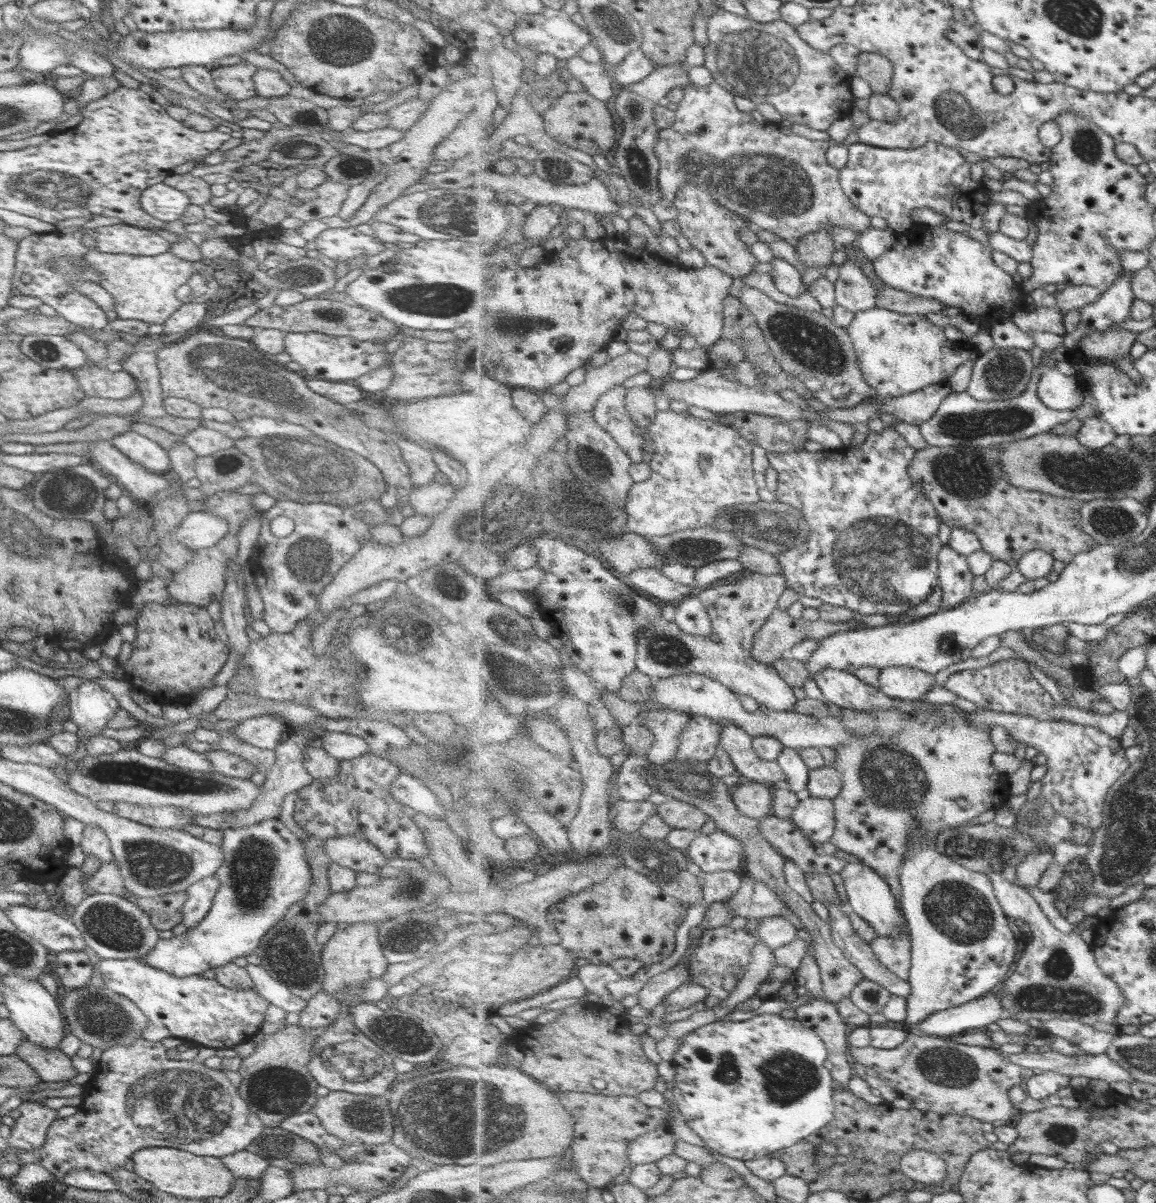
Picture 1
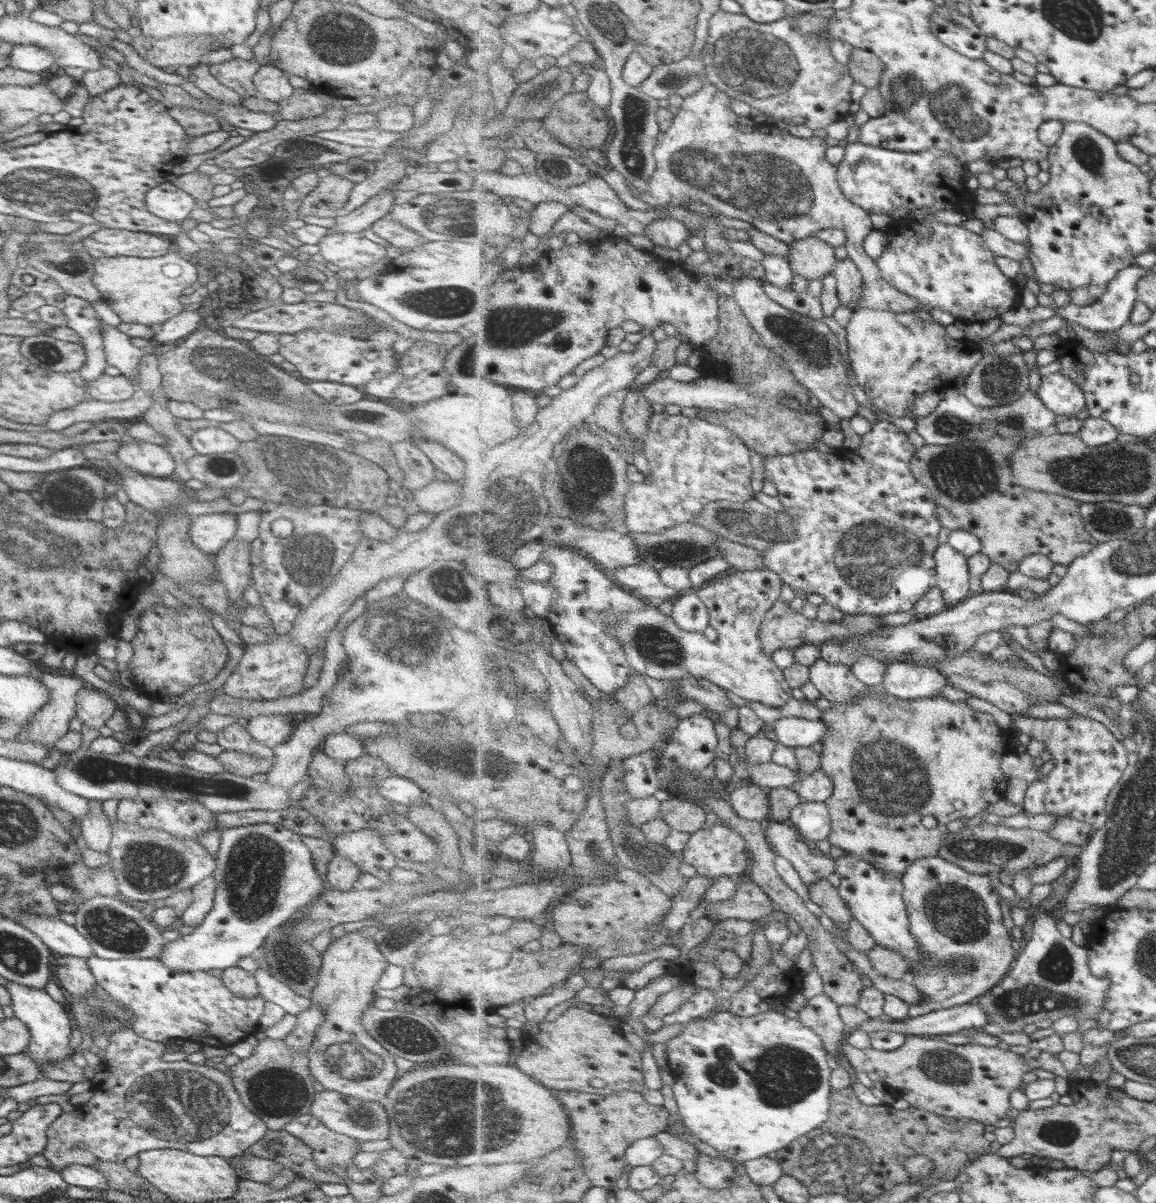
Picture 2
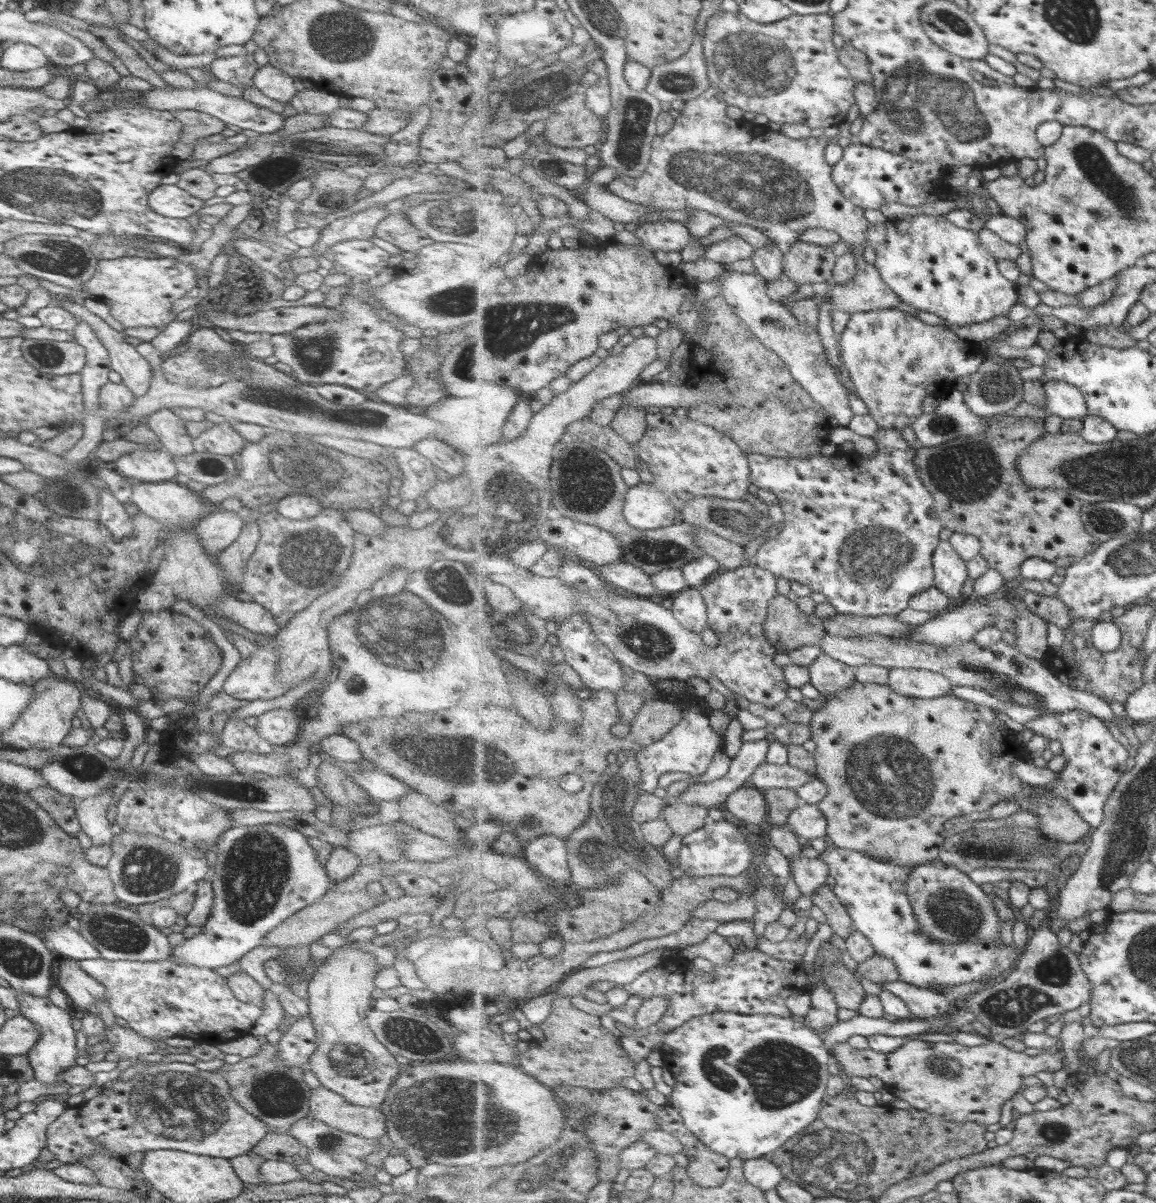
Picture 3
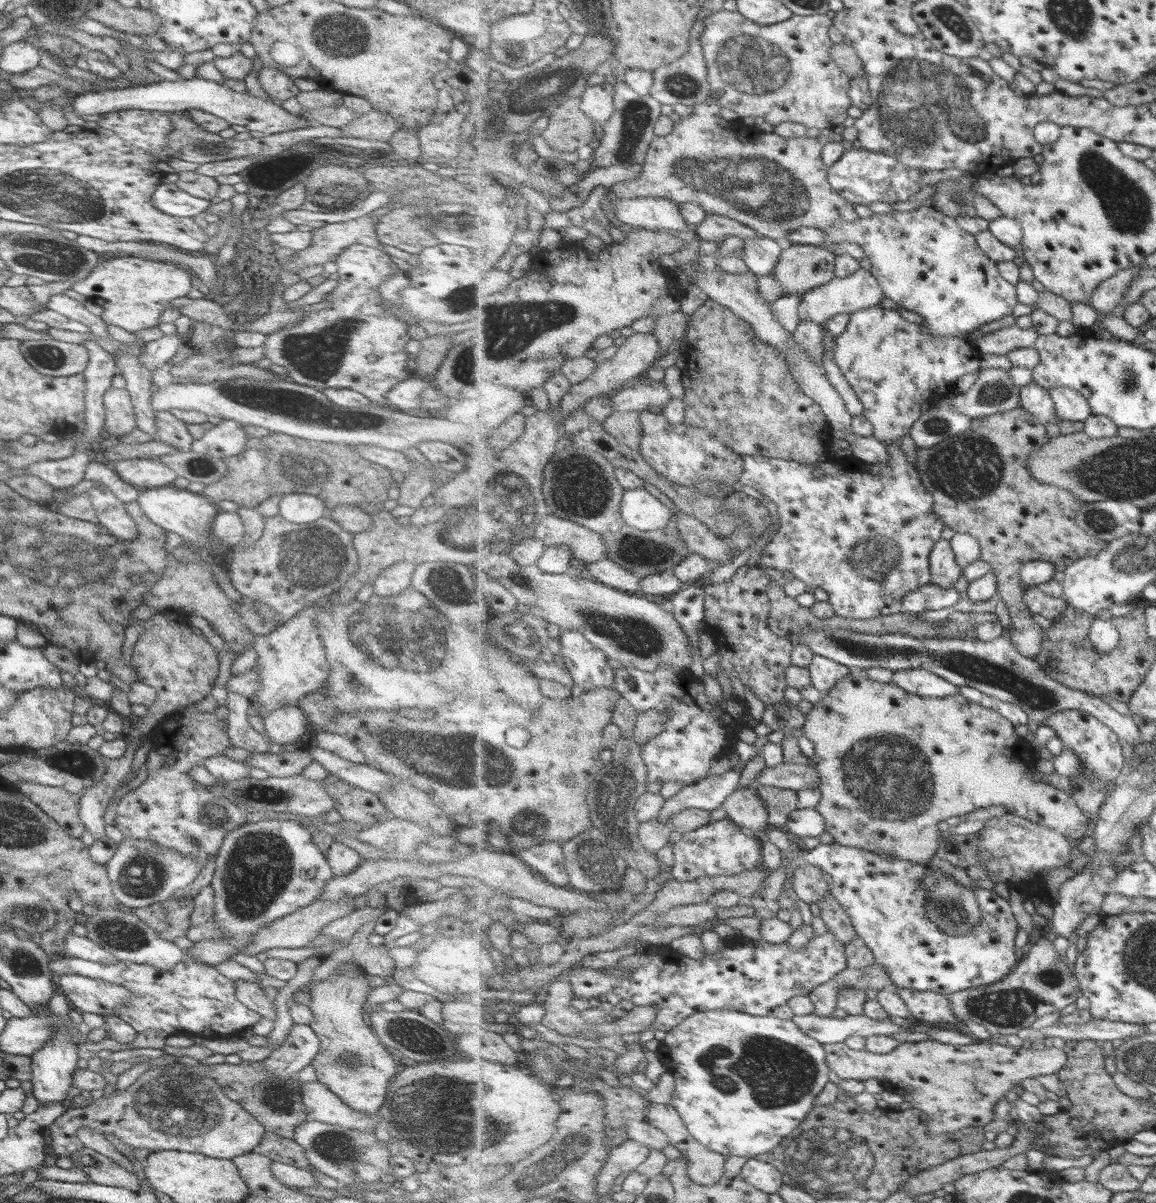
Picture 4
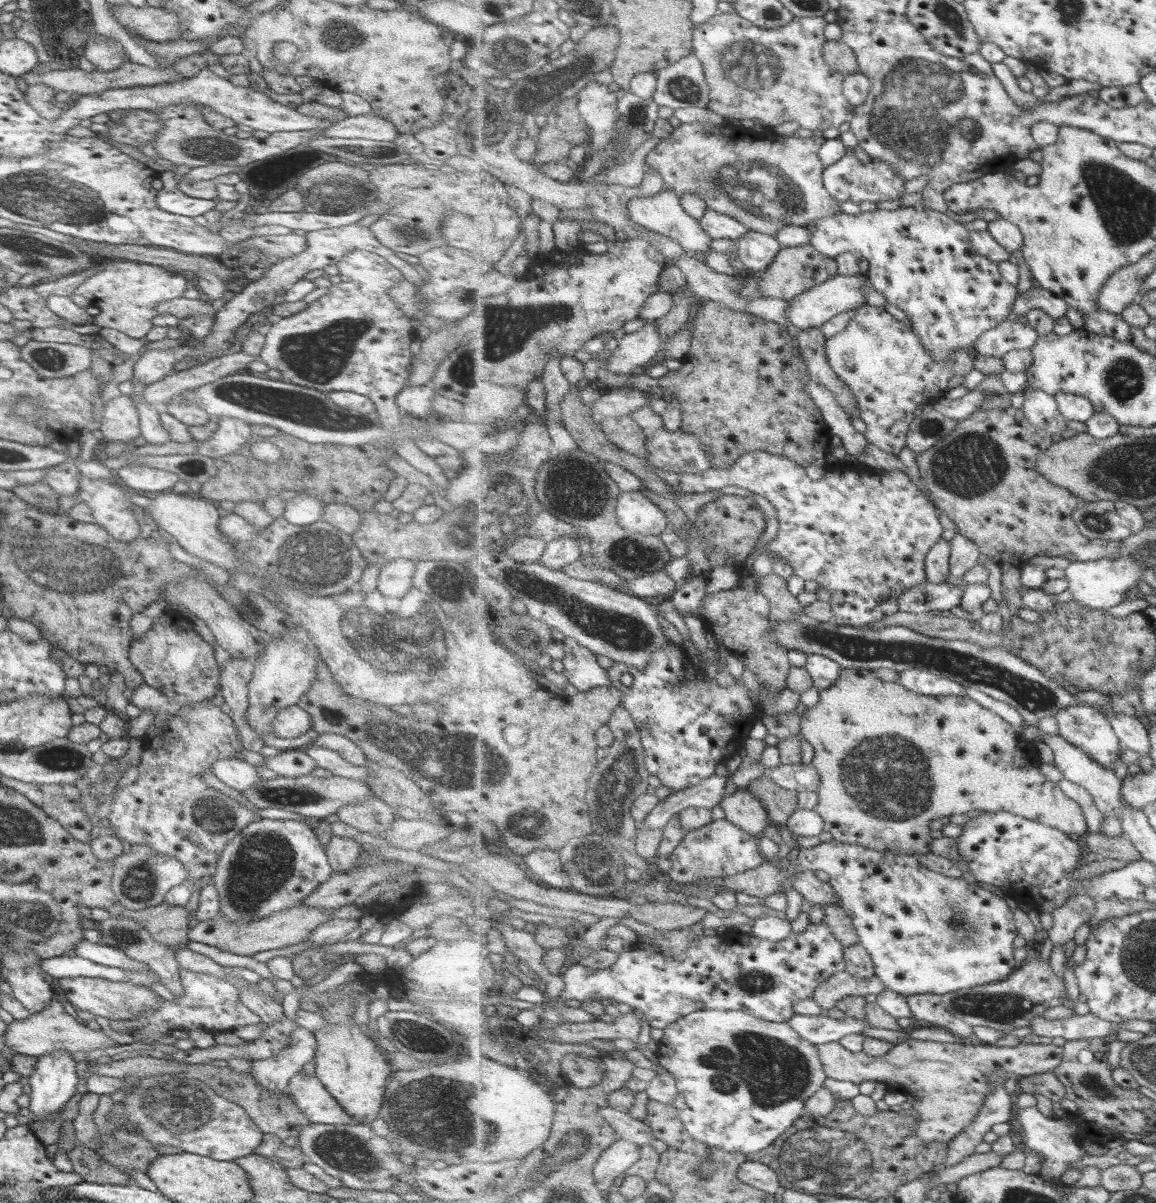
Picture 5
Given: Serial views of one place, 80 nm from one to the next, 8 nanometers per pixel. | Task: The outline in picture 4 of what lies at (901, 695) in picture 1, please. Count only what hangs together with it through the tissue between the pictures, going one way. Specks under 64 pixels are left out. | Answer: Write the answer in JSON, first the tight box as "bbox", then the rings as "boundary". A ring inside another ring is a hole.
{"bbox":[893,669,961,698],"boundary":[[[924,669],[897,670],[893,683],[921,697],[946,698],[961,692],[961,688],[955,683]]]}

